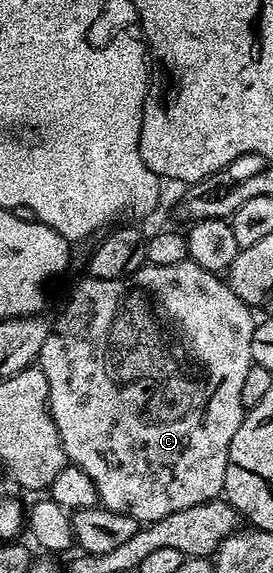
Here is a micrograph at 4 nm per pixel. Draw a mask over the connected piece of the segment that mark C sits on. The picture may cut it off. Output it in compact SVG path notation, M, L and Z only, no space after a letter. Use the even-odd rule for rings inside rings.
M191 261L157 267L145 265L136 272L134 282L148 294L148 299L140 299L136 291L128 295L128 279L84 277L73 289L64 312L57 317L56 323L54 319L51 324L46 345L42 345L38 366L46 377L48 408L62 441L65 460L71 466L82 469L82 473L86 473L86 477L94 481L98 489L99 506L114 513L122 513L126 517L134 517L137 524L147 525L162 521L162 517L170 517L170 513L178 513L180 509L190 509L190 505L202 505L221 498L226 481L226 461L230 457L230 441L234 441L234 433L238 433L238 425L242 425L246 414L242 405L242 380L246 378L246 369L254 365L252 334L257 320L252 319L253 308L239 299L217 272L202 269ZM156 311L164 318L161 323L156 323ZM128 347L132 350L133 361L144 370L133 383L128 383Z

